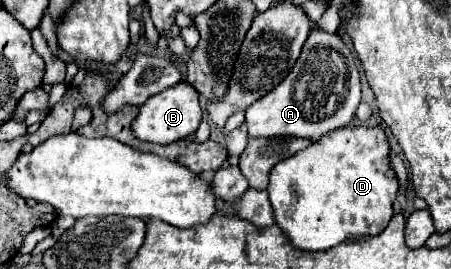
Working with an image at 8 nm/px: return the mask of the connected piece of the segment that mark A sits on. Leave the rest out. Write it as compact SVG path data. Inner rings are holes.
M312 30L292 72L268 92L268 96L260 98L246 110L244 124L248 128L248 138L296 136L316 142L328 132L348 126L358 104L360 72L352 50L338 34ZM340 60L348 60L348 64L342 64Z

